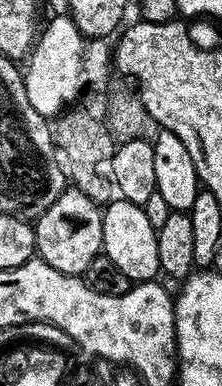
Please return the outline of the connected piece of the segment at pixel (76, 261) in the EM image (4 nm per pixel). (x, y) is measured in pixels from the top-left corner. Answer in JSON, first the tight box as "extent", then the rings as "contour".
{"extent":[35,186,103,276],"contour":[[[72,186],[51,202],[46,212],[42,212],[35,220],[37,234],[36,255],[46,260],[55,270],[65,276],[81,276],[91,266],[95,257],[102,255],[103,249],[103,218],[102,209],[87,194]]]}

